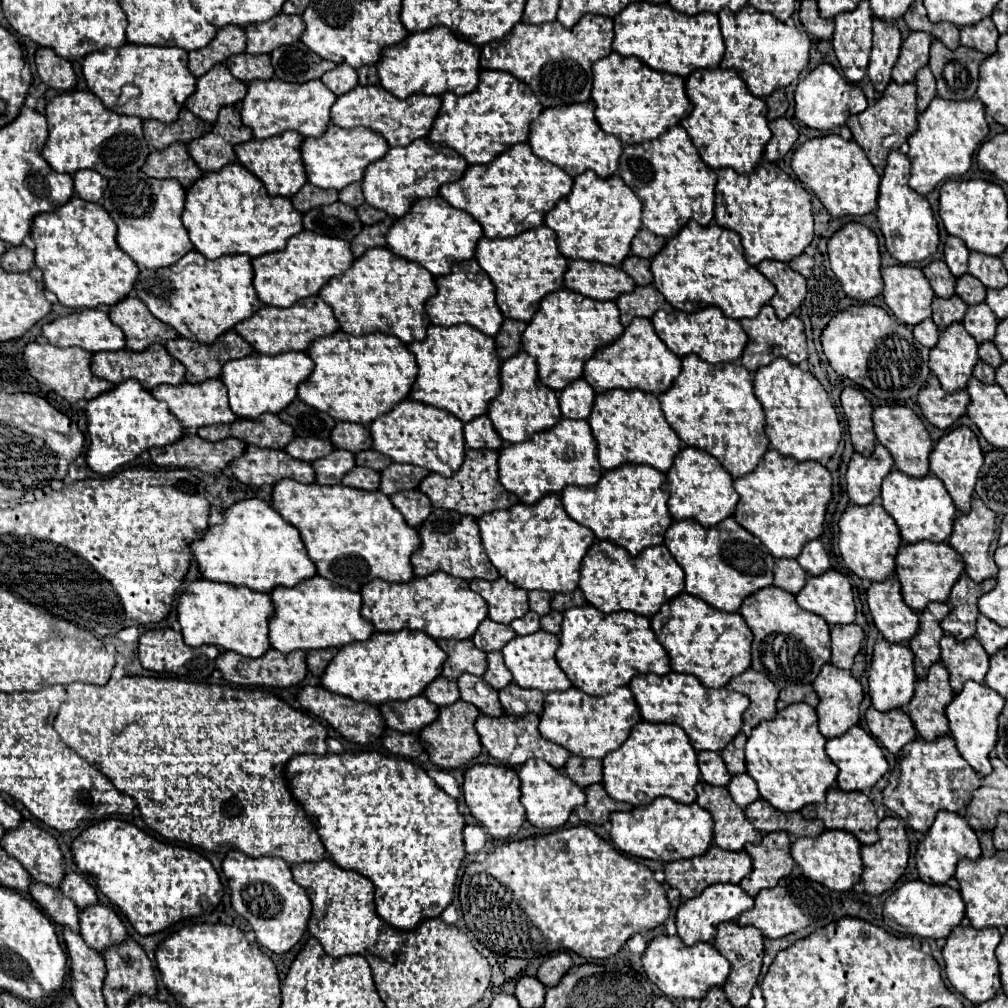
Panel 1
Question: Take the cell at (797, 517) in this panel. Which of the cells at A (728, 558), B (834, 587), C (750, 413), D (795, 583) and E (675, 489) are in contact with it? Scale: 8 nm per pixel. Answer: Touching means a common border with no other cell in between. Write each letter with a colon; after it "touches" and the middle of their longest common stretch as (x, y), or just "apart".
A: touches (755, 536)
B: apart
C: touches (753, 468)
D: touches (785, 557)
E: touches (738, 497)

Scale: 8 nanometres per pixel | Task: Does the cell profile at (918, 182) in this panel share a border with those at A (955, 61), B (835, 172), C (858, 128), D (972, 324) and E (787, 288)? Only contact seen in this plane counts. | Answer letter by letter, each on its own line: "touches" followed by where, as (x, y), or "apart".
A: touches (954, 100)
B: apart
C: touches (916, 127)
D: apart
E: apart

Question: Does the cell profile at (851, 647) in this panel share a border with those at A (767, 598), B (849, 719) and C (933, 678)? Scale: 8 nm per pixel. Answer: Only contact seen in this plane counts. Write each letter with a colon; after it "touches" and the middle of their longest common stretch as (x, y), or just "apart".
A: touches (830, 644)
B: touches (839, 667)
C: apart

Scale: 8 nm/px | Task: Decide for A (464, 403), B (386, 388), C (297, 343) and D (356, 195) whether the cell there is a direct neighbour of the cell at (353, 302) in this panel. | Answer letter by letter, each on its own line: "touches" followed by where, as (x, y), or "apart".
A: touches (422, 339)
B: touches (376, 331)
C: touches (331, 309)
D: apart

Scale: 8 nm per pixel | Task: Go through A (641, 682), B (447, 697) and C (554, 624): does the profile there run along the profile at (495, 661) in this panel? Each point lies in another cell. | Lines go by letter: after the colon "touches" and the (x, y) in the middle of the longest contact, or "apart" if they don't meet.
A: apart
B: apart
C: apart

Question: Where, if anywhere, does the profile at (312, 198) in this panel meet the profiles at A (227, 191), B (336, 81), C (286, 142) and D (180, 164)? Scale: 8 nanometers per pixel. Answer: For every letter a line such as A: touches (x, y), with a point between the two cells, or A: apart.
A: touches (295, 207)
B: apart
C: touches (299, 189)
D: apart

